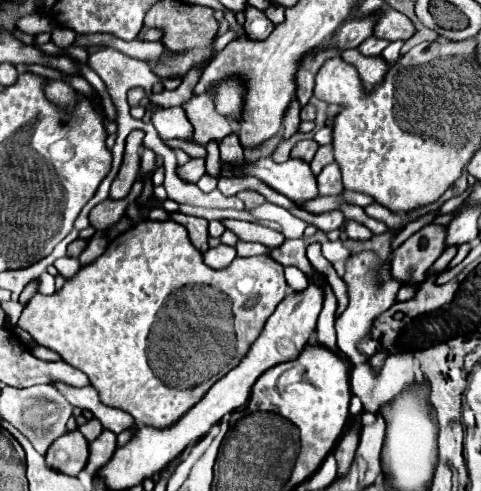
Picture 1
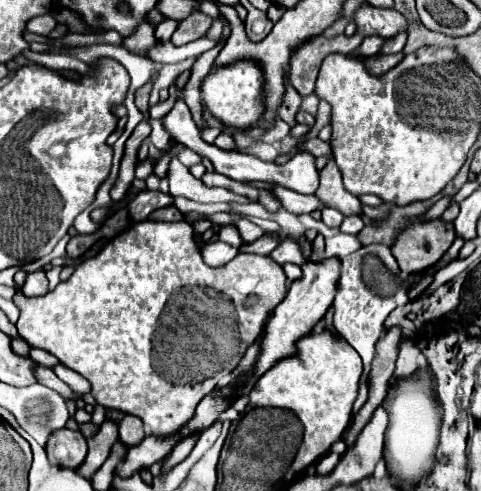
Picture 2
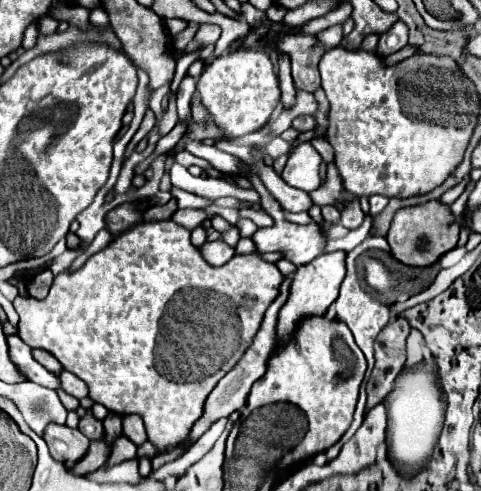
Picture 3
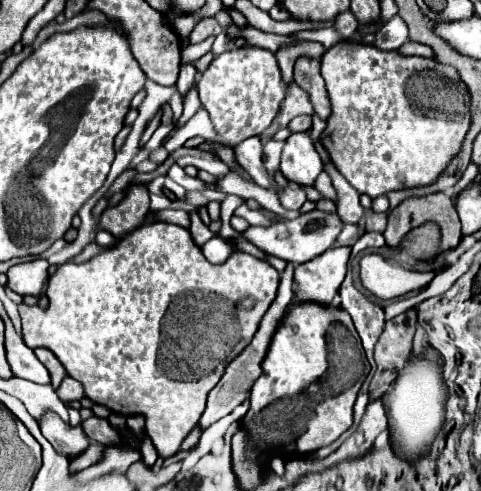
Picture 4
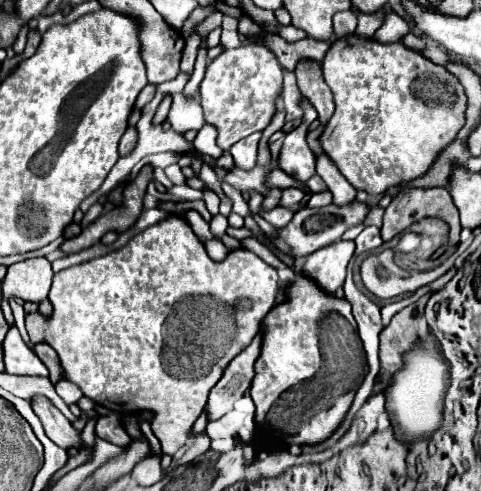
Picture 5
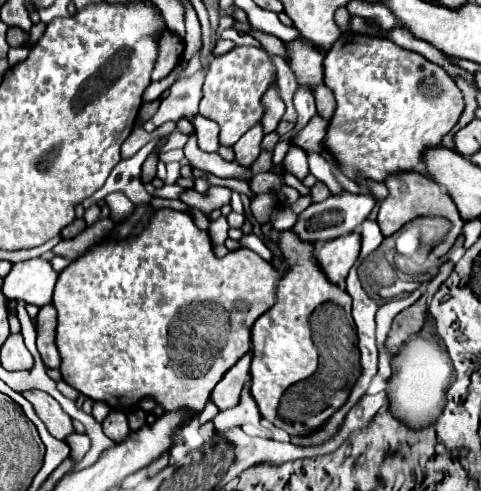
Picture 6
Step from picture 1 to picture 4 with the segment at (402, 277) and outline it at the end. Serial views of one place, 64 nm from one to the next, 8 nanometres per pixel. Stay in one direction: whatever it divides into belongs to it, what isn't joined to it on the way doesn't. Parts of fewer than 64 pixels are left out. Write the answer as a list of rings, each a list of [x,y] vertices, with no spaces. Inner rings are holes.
[[[438,192],[438,194],[430,194],[426,198],[408,198],[404,200],[400,206],[396,206],[392,212],[390,212],[390,218],[388,218],[388,226],[386,226],[386,232],[384,232],[384,238],[386,238],[386,244],[392,246],[392,248],[400,248],[402,244],[402,238],[412,230],[412,228],[418,228],[426,222],[434,222],[438,224],[440,228],[440,248],[438,248],[438,254],[444,252],[444,250],[452,250],[458,246],[460,242],[460,218],[458,218],[458,212],[450,200],[450,196]]]

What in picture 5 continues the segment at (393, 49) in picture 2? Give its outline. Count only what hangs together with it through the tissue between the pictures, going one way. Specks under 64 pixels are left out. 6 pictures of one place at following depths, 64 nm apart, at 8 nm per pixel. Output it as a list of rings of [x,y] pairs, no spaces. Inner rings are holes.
[[[390,12],[384,20],[384,24],[380,26],[380,32],[376,32],[376,40],[396,44],[396,42],[402,42],[402,38],[408,32],[410,32],[408,22],[404,18],[400,18],[396,12]]]

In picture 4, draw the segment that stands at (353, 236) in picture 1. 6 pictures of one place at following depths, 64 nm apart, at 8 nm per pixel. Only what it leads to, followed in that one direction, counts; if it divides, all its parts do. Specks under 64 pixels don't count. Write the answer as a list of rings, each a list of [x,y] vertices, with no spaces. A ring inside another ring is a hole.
[[[326,164],[324,170],[330,174],[332,178],[332,186],[336,188],[338,194],[338,216],[344,224],[358,224],[364,208],[360,206],[360,194],[344,180],[344,176],[340,176],[340,172],[336,170],[334,164]]]

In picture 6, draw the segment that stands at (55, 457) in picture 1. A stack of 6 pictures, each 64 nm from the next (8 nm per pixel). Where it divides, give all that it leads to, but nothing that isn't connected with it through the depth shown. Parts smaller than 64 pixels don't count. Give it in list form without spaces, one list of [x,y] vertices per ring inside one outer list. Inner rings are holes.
[[[24,392],[24,398],[34,406],[38,418],[46,424],[48,432],[56,440],[66,442],[66,438],[74,432],[74,426],[72,426],[72,418],[68,414],[64,414],[60,404],[44,392]]]

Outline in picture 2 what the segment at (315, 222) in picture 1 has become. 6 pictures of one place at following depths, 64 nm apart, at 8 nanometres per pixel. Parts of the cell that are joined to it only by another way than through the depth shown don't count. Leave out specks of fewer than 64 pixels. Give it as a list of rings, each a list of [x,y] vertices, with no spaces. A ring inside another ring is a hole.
[[[324,208],[324,210],[322,210],[322,222],[324,222],[326,226],[338,228],[338,226],[342,224],[342,220],[344,220],[342,212],[338,212],[338,210],[334,210],[334,208]]]

